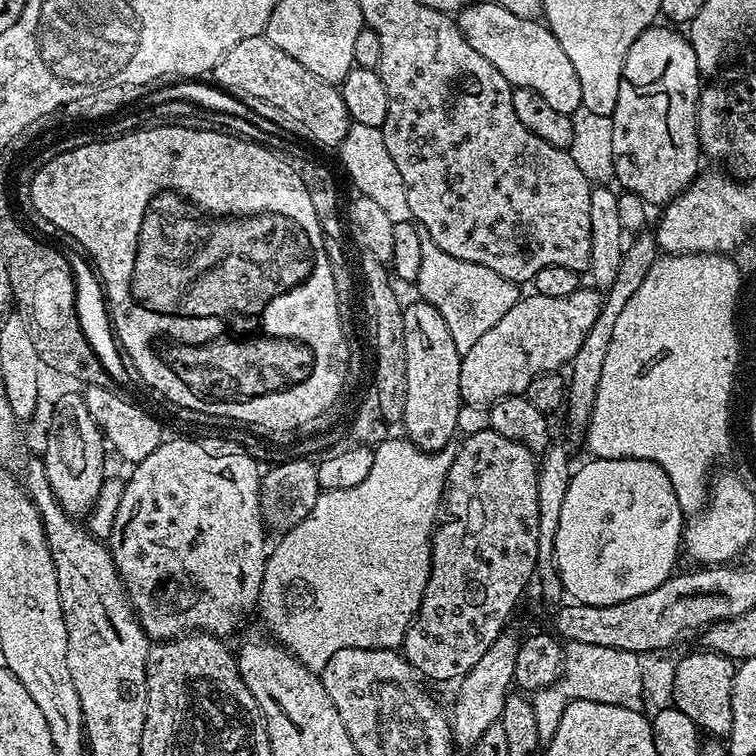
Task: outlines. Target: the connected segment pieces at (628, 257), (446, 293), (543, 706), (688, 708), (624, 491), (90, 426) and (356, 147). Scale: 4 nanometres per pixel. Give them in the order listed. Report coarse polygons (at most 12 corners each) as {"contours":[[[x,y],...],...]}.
{"contours":[[[655,235],[636,236],[598,318],[570,365],[569,436],[588,430],[614,325],[658,258]],[[416,224],[414,282],[463,354],[520,301],[490,266],[438,250]],[[569,641],[531,697],[541,745],[572,701],[641,711],[634,652]],[[717,652],[675,661],[674,707],[727,737],[737,665]],[[588,458],[554,554],[575,603],[677,571],[686,513],[662,466]],[[83,395],[62,397],[42,451],[46,482],[87,517],[106,477],[104,434]],[[349,123],[340,164],[394,224],[412,220],[383,128]]]}

